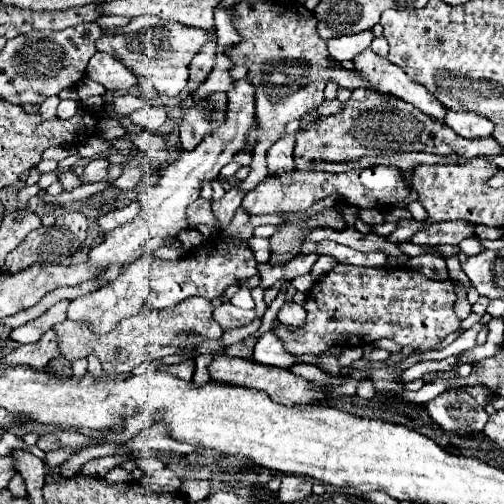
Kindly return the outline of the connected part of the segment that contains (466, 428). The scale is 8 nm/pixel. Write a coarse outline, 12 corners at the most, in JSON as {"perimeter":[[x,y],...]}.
{"perimeter":[[453,389],[427,403],[443,431],[481,433],[489,413]]}

